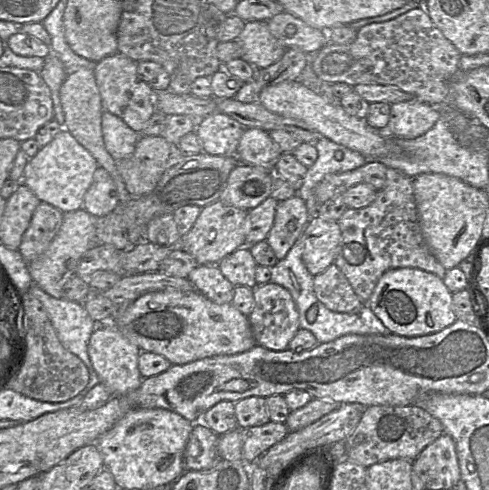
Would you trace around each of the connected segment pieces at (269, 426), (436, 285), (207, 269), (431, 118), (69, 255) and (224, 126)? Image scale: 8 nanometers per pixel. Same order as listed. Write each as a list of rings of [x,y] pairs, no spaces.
[[[273,421],[240,429],[243,440],[242,457],[246,463],[255,462],[261,454],[290,433],[286,423]]]
[[[396,268],[381,276],[366,305],[390,333],[416,337],[439,332],[457,320],[452,296],[453,293],[437,275],[419,268]]]
[[[199,265],[187,278],[200,293],[213,302],[217,304],[232,302],[235,286],[226,279],[217,265]]]
[[[414,99],[391,104],[387,133],[394,138],[415,139],[424,135],[439,120],[434,106]]]
[[[85,209],[64,213],[60,230],[47,250],[28,263],[28,270],[34,284],[48,295],[61,299],[64,284],[74,275],[81,257],[97,245],[96,218]]]
[[[214,112],[197,120],[195,133],[203,151],[217,156],[236,156],[244,127],[222,112]]]

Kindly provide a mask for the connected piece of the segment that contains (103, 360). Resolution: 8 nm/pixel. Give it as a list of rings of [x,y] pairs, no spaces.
[[[112,323],[99,324],[88,342],[88,355],[100,383],[112,396],[121,396],[138,389],[143,377],[138,369],[141,349],[125,337]]]

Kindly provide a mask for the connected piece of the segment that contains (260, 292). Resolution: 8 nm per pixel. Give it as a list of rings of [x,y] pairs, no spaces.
[[[268,282],[254,289],[254,307],[248,316],[257,344],[270,350],[283,351],[300,329],[300,315],[291,293],[281,285]]]

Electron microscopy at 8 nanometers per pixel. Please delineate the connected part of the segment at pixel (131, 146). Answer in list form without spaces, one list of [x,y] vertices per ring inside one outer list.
[[[104,111],[101,128],[105,148],[115,161],[128,158],[134,153],[141,134],[131,129],[121,118]]]

